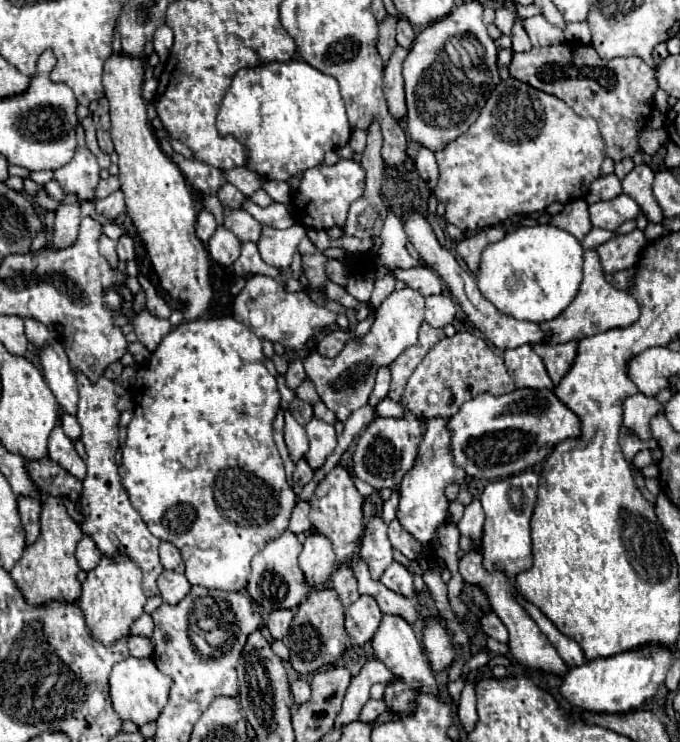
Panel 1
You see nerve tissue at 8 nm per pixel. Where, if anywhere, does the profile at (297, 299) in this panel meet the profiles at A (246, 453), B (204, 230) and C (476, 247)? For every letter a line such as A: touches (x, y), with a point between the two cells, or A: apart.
A: touches (240, 321)
B: apart
C: apart

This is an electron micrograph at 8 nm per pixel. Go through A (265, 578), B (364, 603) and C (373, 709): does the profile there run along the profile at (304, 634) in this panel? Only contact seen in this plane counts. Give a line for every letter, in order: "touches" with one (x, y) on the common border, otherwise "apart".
A: touches (303, 601)
B: touches (344, 627)
C: apart

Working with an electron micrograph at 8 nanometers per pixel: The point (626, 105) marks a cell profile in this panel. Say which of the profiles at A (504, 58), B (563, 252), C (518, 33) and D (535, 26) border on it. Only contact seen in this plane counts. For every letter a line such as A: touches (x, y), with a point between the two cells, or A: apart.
A: touches (509, 64)
B: apart
C: touches (524, 52)
D: touches (549, 45)

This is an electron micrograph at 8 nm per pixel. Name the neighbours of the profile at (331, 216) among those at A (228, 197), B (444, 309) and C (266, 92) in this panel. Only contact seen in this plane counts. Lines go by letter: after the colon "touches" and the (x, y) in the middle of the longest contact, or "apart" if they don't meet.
A: apart
B: apart
C: touches (310, 168)

